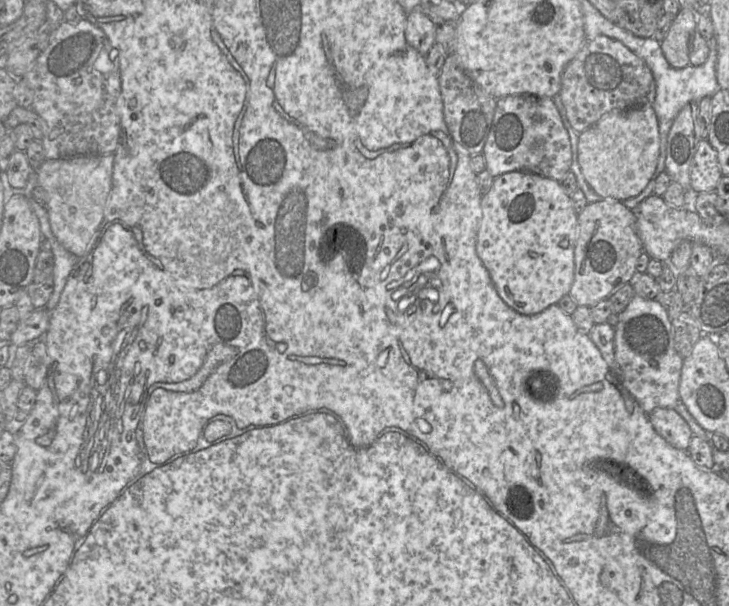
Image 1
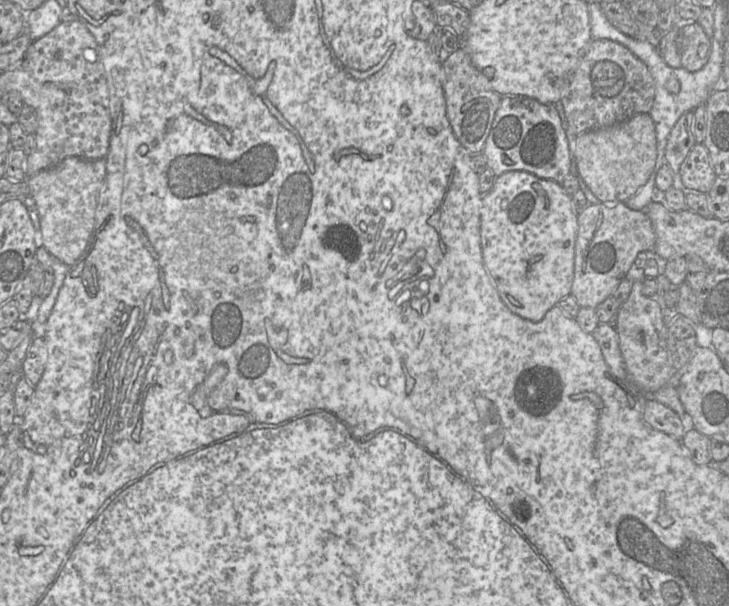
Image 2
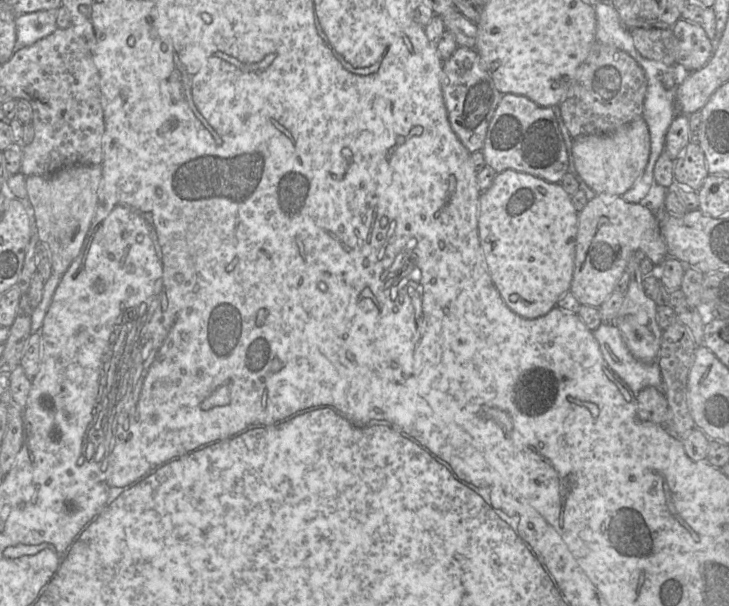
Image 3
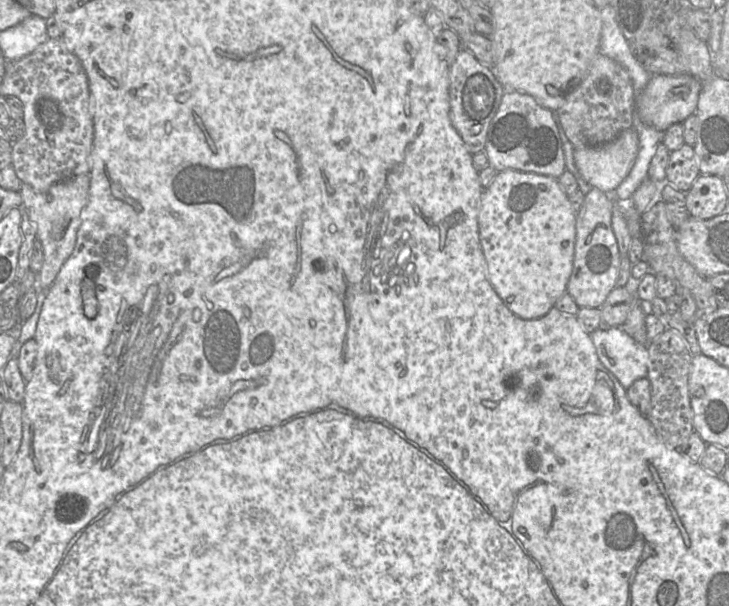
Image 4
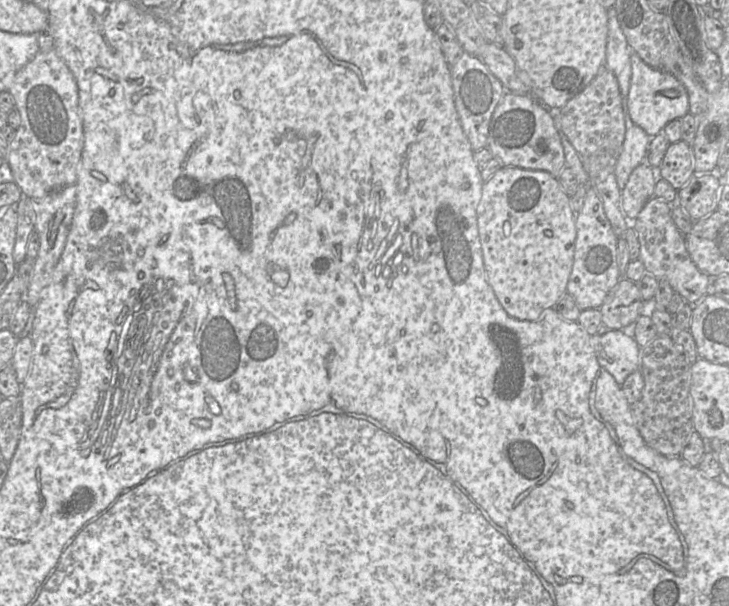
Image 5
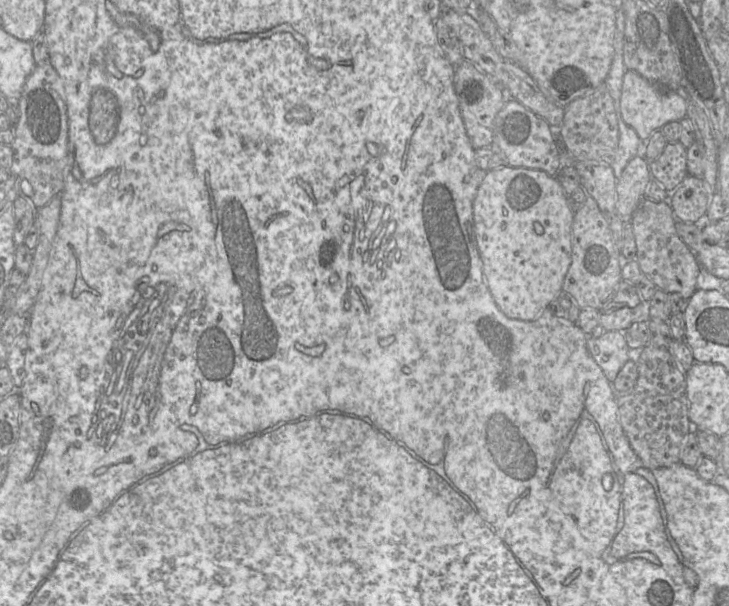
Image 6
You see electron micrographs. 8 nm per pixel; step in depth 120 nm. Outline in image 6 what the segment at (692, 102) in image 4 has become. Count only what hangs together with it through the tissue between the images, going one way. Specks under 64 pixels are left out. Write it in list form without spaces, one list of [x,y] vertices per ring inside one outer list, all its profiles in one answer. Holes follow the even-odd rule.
[[[627,70],[623,77],[620,98],[620,112],[623,121],[642,141],[648,140],[652,133],[661,130],[669,122],[680,122],[687,115],[687,103],[677,91],[662,91],[635,71]]]

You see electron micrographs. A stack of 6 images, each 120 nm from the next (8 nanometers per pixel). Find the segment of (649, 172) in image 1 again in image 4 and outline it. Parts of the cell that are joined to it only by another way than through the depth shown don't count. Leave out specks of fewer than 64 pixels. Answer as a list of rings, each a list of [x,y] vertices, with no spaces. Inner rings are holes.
[[[631,127],[619,134],[612,142],[600,146],[576,147],[574,160],[583,179],[592,187],[606,194],[613,194],[633,168],[639,151],[639,136]]]

